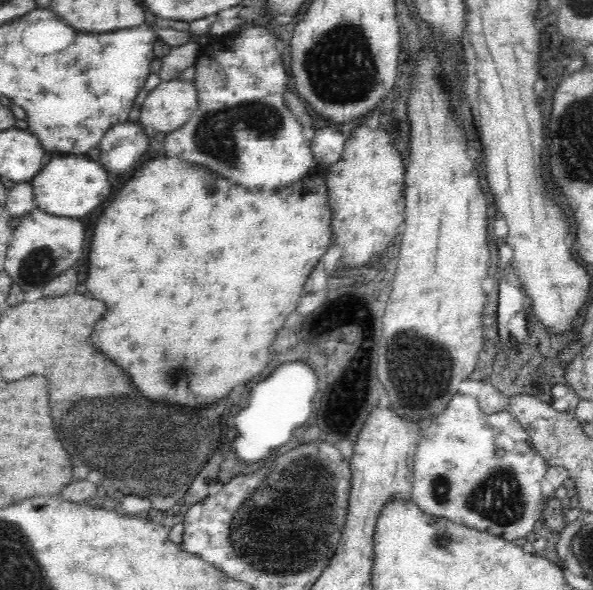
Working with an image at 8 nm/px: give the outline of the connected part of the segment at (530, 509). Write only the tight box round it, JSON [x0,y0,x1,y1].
[412,393,548,543]

